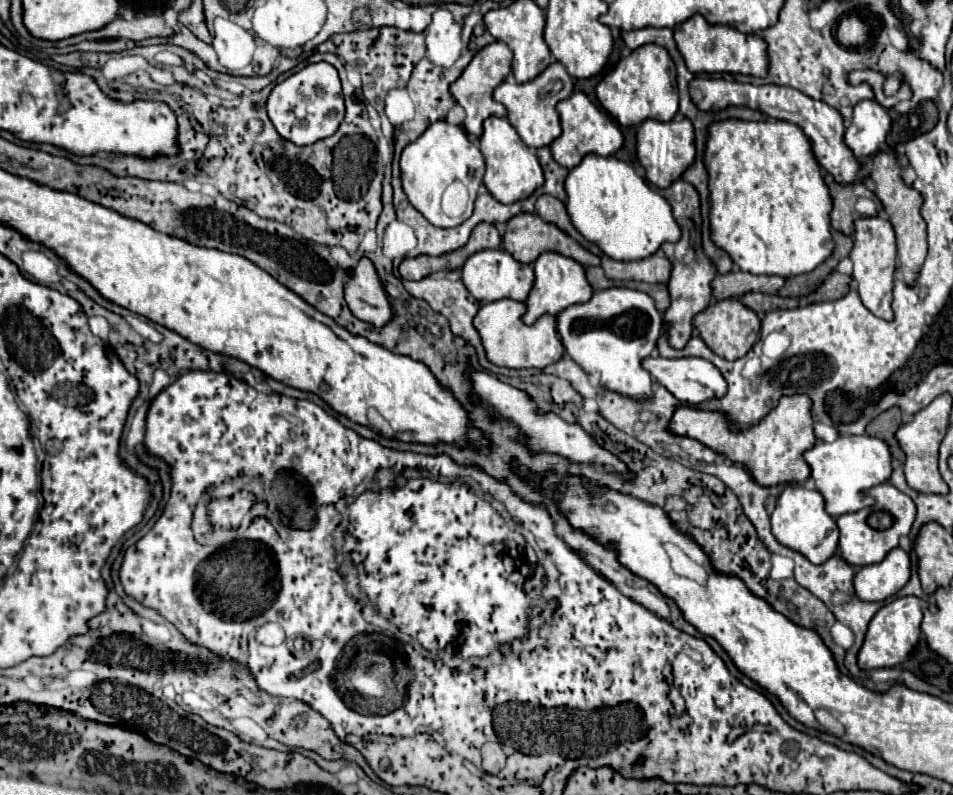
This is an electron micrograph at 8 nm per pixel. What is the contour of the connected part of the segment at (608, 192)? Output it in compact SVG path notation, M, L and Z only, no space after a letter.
M586 155L580 165L572 167L566 175L566 209L572 225L590 243L598 245L604 255L616 261L646 259L660 249L662 243L680 239L680 227L672 217L668 201L648 187L636 175L634 167L602 155Z

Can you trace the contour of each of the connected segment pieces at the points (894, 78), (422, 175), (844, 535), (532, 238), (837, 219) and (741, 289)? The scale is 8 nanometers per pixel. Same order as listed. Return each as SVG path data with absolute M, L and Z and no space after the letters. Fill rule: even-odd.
M900 73L888 75L888 77L886 77L886 83L884 83L884 93L886 93L886 95L894 95L894 93L900 89L902 79L904 79L904 75L900 75Z
M446 121L432 123L432 127L428 127L428 131L424 131L420 135L420 139L416 139L414 143L410 143L402 151L400 169L402 169L402 187L404 187L404 193L408 195L408 201L432 225L436 225L436 227L456 227L456 225L464 223L472 215L472 207L468 207L464 211L464 215L458 217L458 219L452 219L452 217L444 215L442 209L440 209L440 197L442 197L444 189L452 181L462 181L468 187L470 201L476 199L478 187L482 185L484 157L482 157L478 145L468 139L468 135L466 135L466 131L462 127L450 125Z
M882 483L882 485L872 487L868 491L868 495L872 495L876 499L876 503L872 507L896 507L896 519L888 511L880 511L880 509L872 509L872 507L860 509L856 513L846 513L836 519L836 525L840 529L840 539L838 539L840 555L852 567L880 563L888 551L898 547L900 537L910 533L914 517L916 517L916 505L912 503L912 499L908 495L904 495L902 491L898 491L896 487L892 487L890 483Z
M520 213L516 217L512 217L508 223L506 223L506 233L502 237L502 243L504 243L504 249L520 263L534 263L538 259L540 253L544 251L554 251L554 253L560 253L564 257L570 257L574 261L578 261L580 265L588 267L588 265L598 265L600 259L596 255L592 255L590 251L586 251L584 247L580 247L572 237L568 237L564 231L560 231L556 225L552 223L546 223L544 219L540 219L536 213Z
M828 173L824 175L824 181L830 189L830 197L832 197L832 213L830 213L830 223L836 231L842 231L844 235L852 235L854 233L854 221L860 217L860 213L854 209L856 201L860 197L868 197L872 201L878 203L876 195L864 185L864 183L850 183L850 185L840 185L836 183Z
M730 271L726 275L716 275L710 283L712 297L720 301L722 297L742 297L750 291L760 293L778 293L778 289L784 285L782 277L776 275L752 275L744 271Z

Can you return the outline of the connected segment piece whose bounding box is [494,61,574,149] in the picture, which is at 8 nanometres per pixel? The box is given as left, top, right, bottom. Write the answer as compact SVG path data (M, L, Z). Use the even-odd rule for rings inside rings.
M554 61L548 69L544 69L536 79L528 83L500 83L494 91L494 99L506 107L508 121L518 131L522 141L532 149L540 149L550 145L560 135L560 117L556 113L556 103L572 95L572 91L572 77L566 73L562 63Z

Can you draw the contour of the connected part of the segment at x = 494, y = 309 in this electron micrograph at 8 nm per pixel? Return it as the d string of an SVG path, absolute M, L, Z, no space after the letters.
M502 299L502 301L482 305L480 311L476 313L474 327L480 335L480 341L486 351L486 359L490 363L500 367L512 367L512 369L524 369L524 367L542 369L562 359L564 347L556 333L556 319L552 315L542 315L534 325L526 325L522 321L524 311L526 311L524 303Z

